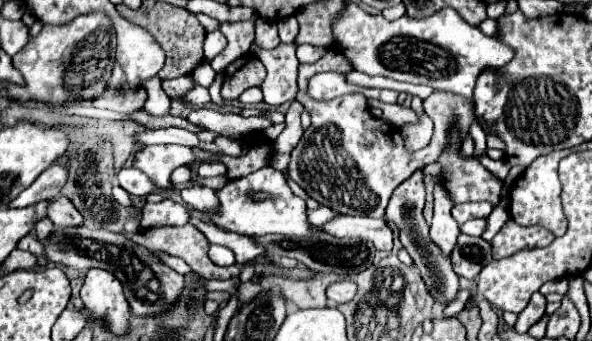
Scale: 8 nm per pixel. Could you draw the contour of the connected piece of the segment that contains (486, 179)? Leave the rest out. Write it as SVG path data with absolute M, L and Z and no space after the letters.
M456 129L452 131L448 151L440 155L440 163L446 167L442 179L454 203L490 201L494 207L498 205L496 199L500 199L502 183L490 171L486 171L474 157L466 159L460 155L460 141Z

